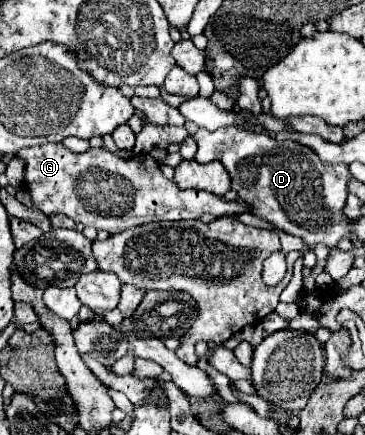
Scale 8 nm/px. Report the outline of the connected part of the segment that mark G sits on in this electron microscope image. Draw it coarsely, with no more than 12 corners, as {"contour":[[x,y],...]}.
{"contour":[[21,149],[43,213],[109,233],[249,213],[151,155]]}

